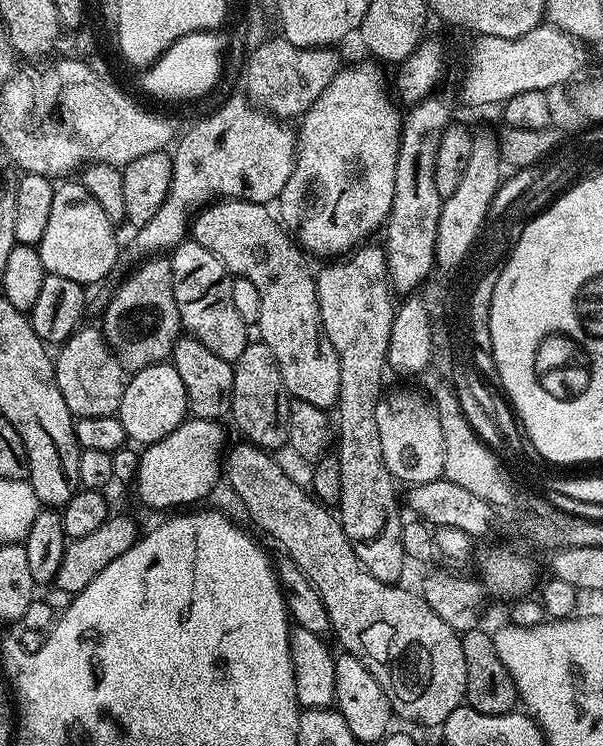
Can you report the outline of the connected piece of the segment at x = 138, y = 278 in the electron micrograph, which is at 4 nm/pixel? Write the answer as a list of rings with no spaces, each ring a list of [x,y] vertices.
[[[148,258],[120,284],[116,297],[104,308],[104,340],[129,373],[151,364],[163,364],[181,335],[180,315],[174,302],[172,262],[168,258]]]

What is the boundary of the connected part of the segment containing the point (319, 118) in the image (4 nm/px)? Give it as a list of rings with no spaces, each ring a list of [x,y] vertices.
[[[367,62],[368,64],[356,64],[353,68],[348,68],[348,66],[341,67],[340,72],[336,75],[333,80],[330,82],[328,86],[326,86],[326,90],[322,90],[322,94],[318,94],[318,98],[314,102],[314,106],[310,106],[308,111],[304,113],[302,119],[299,121],[298,124],[298,135],[296,138],[296,161],[294,162],[294,166],[290,170],[290,178],[286,178],[286,186],[282,186],[282,190],[280,191],[280,195],[278,197],[278,205],[280,204],[280,216],[278,212],[278,220],[281,225],[291,235],[294,237],[295,243],[299,245],[301,249],[305,253],[313,252],[316,256],[328,256],[324,258],[336,258],[339,257],[341,254],[347,254],[352,251],[354,248],[359,248],[361,245],[365,243],[369,238],[372,238],[372,235],[379,233],[381,229],[383,229],[388,215],[390,214],[390,206],[394,202],[394,162],[397,161],[397,154],[398,154],[398,146],[400,145],[400,125],[402,123],[402,116],[401,113],[398,111],[395,112],[394,109],[391,108],[390,105],[384,101],[384,72],[385,69],[381,67],[379,63],[376,62]]]

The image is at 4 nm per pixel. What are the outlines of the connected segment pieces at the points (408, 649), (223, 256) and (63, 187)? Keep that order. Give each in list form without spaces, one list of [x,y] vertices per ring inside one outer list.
[[[239,442],[227,449],[222,456],[222,476],[228,484],[232,487],[232,492],[238,499],[244,503],[244,508],[248,511],[248,516],[261,528],[264,532],[269,532],[278,543],[284,547],[283,555],[287,559],[294,562],[294,566],[298,566],[298,570],[302,570],[302,574],[310,582],[310,586],[314,586],[314,590],[318,594],[318,598],[322,600],[328,615],[328,627],[331,635],[336,635],[336,640],[341,645],[339,646],[343,651],[348,652],[354,658],[358,658],[362,662],[362,666],[366,666],[366,670],[370,670],[370,674],[374,674],[374,679],[377,680],[378,686],[382,686],[382,694],[386,694],[386,698],[390,702],[393,713],[397,717],[400,716],[404,720],[409,720],[412,724],[425,724],[426,727],[432,728],[435,726],[442,726],[446,722],[446,718],[450,718],[450,714],[454,709],[461,707],[465,703],[466,697],[464,691],[466,690],[466,662],[462,658],[462,642],[460,641],[461,633],[457,629],[451,628],[450,625],[442,617],[435,612],[430,605],[424,601],[423,595],[419,591],[411,592],[408,588],[400,588],[399,583],[387,584],[386,582],[378,582],[378,578],[374,578],[374,574],[370,574],[362,566],[362,562],[358,562],[358,558],[354,554],[354,550],[350,546],[350,542],[346,538],[346,534],[342,530],[339,519],[335,515],[332,516],[327,507],[321,504],[307,487],[304,488],[300,484],[295,484],[290,477],[284,473],[284,468],[275,460],[271,451],[257,448],[255,444],[247,442]]]
[[[217,199],[215,202],[209,202],[200,209],[192,218],[190,225],[191,239],[198,242],[198,246],[206,246],[206,250],[210,250],[210,254],[214,254],[214,258],[218,258],[218,262],[222,262],[224,269],[233,277],[250,282],[250,286],[254,286],[254,290],[258,290],[258,302],[261,303],[261,313],[258,314],[258,331],[260,331],[259,339],[270,350],[270,354],[274,354],[274,362],[278,366],[278,370],[282,374],[282,382],[284,383],[284,391],[292,400],[301,400],[308,402],[310,406],[316,406],[323,410],[332,410],[336,407],[336,399],[338,398],[338,390],[340,389],[340,375],[338,374],[338,354],[334,354],[334,346],[330,346],[330,342],[324,337],[324,327],[320,321],[320,311],[318,310],[318,294],[316,293],[316,277],[304,265],[305,257],[302,255],[301,249],[293,242],[289,233],[268,213],[269,209],[263,204],[255,204],[254,202],[246,202],[245,200],[226,200]]]
[[[68,178],[57,183],[54,202],[50,206],[50,218],[46,222],[46,234],[42,234],[38,245],[45,273],[58,278],[70,278],[70,282],[85,286],[106,279],[120,256],[115,231],[117,229],[112,220],[106,218],[102,206],[98,206],[79,179]]]

